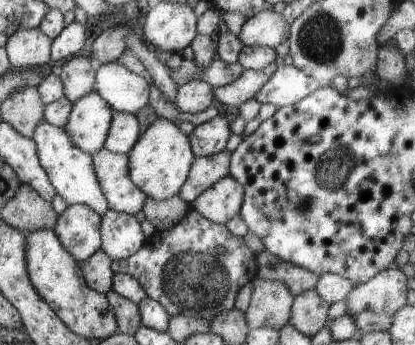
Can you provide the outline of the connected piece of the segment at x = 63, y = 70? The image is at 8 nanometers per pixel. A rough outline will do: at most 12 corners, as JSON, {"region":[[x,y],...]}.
{"region":[[76,56],[53,70],[72,105],[95,90],[97,64]]}

